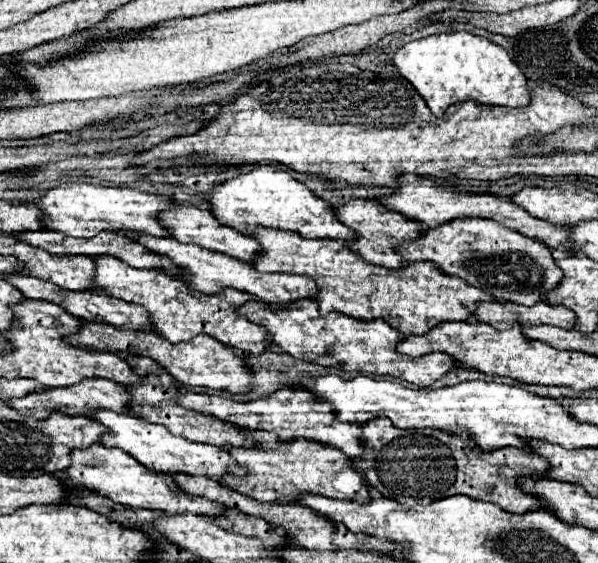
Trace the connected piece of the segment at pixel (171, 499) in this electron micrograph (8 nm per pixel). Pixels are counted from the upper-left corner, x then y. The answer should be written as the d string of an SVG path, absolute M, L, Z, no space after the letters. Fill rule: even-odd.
M90 445L86 449L72 449L70 451L70 467L66 469L68 481L78 489L88 489L98 493L114 503L128 505L128 507L144 507L144 509L158 509L164 513L194 513L194 515L220 515L224 511L222 505L208 501L204 497L194 497L184 493L170 475L146 471L136 459L126 455L120 449L108 449L102 445Z

